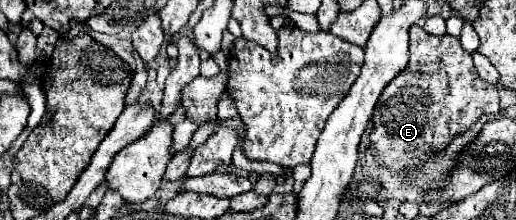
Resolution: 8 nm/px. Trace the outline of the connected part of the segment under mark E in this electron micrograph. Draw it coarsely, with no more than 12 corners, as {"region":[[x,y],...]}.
{"region":[[410,28],[374,108],[372,152],[402,172],[498,114],[460,40]]}

